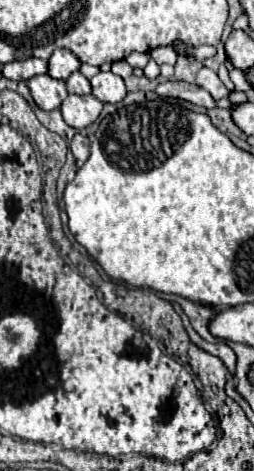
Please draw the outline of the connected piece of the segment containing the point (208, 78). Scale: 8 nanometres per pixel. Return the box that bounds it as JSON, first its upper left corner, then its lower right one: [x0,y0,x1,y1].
[196,67,230,101]

